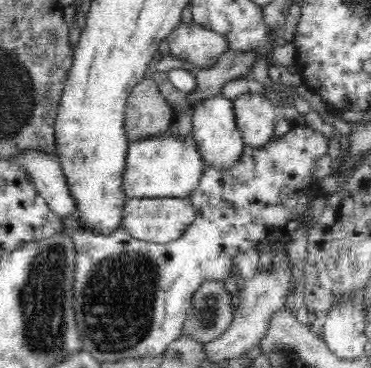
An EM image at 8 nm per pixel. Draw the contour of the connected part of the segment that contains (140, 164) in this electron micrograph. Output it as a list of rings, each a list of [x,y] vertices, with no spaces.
[[[166,133],[130,142],[126,153],[123,191],[128,198],[186,198],[198,188],[205,168],[204,156],[190,136]]]

